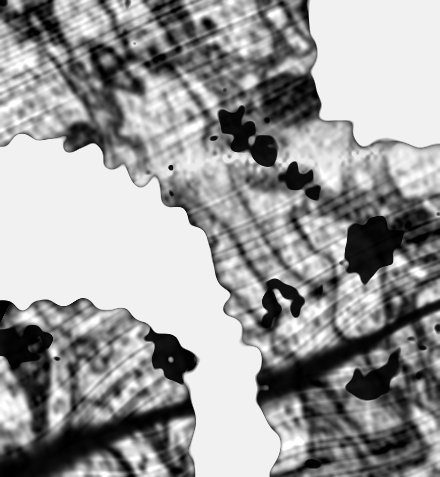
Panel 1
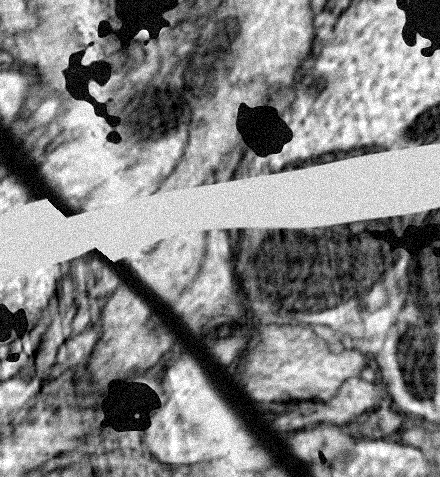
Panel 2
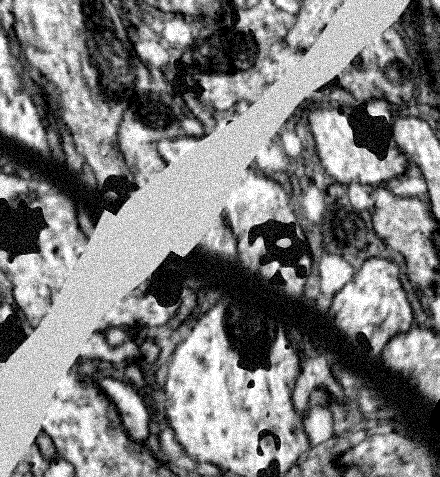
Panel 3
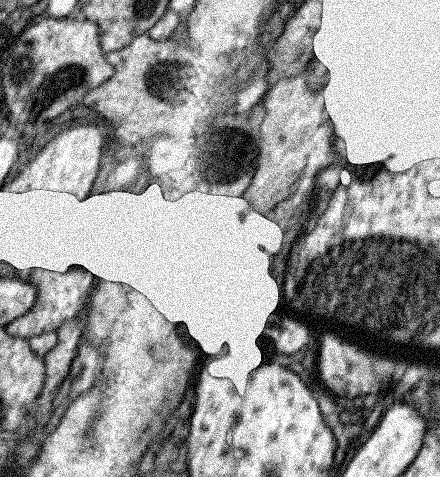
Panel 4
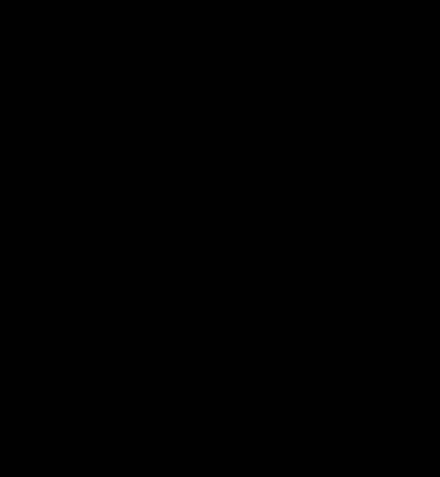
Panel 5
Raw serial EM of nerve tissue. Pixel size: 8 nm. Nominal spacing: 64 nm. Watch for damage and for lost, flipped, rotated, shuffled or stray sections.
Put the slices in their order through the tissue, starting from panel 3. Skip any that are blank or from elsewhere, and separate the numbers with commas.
3, 2, 1, 4

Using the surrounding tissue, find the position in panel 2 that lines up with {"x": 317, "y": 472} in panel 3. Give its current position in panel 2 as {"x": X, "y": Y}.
{"x": 129, "y": 475}

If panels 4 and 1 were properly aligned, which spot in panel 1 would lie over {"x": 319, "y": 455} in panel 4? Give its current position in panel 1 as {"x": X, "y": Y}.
{"x": 180, "y": 432}

